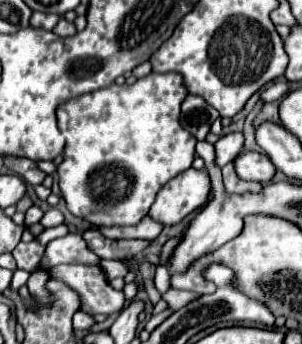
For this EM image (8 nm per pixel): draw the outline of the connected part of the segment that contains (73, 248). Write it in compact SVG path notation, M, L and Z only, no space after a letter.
M71 232L63 238L51 240L47 244L45 254L43 254L37 270L47 270L47 268L53 268L57 264L93 264L93 266L99 266L99 262L101 260L87 248L81 234Z

